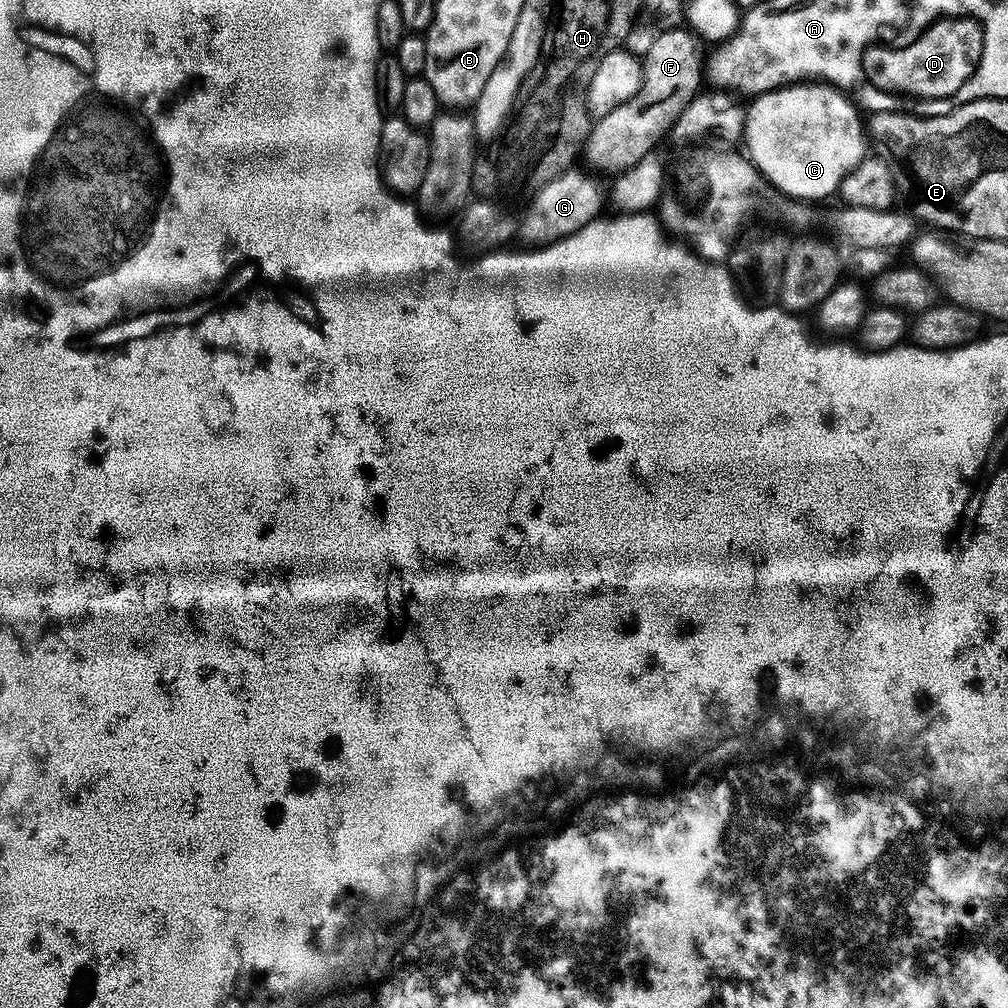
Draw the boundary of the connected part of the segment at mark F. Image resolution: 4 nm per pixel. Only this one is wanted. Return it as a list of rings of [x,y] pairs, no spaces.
[[[683,27],[660,32],[654,38],[654,46],[650,46],[642,58],[644,73],[638,94],[591,125],[582,153],[590,167],[611,174],[628,171],[649,156],[652,147],[671,130],[672,123],[683,117],[688,103],[701,91],[702,68],[700,72],[700,52],[696,44],[697,37]]]

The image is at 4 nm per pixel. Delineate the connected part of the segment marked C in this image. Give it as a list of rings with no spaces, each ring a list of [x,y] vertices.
[[[801,82],[786,88],[776,88],[773,92],[762,92],[747,105],[744,118],[742,140],[748,143],[746,155],[761,177],[773,189],[785,192],[788,198],[796,202],[820,200],[837,191],[840,183],[863,162],[866,155],[866,128],[861,113],[843,91],[823,82]]]

